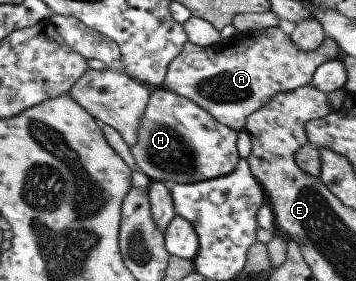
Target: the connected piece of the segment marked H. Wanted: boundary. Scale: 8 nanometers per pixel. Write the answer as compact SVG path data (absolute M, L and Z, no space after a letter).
M160 87L149 93L131 154L135 165L150 181L189 184L232 173L240 158L236 140L236 130L216 121L193 101Z

